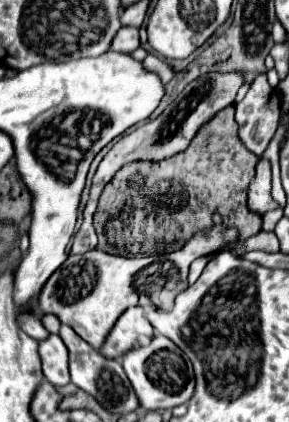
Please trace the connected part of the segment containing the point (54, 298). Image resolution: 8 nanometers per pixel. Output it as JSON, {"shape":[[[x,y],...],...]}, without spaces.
{"shape":[[[214,216],[214,228],[208,234],[194,234],[190,242],[172,254],[146,256],[146,258],[120,258],[102,250],[90,250],[82,256],[70,256],[46,282],[40,294],[42,314],[56,314],[62,324],[68,324],[90,346],[100,348],[120,314],[130,306],[154,304],[164,308],[174,304],[176,294],[188,288],[188,266],[198,256],[210,256],[226,242],[232,242],[238,232],[224,230],[220,216]]]}

